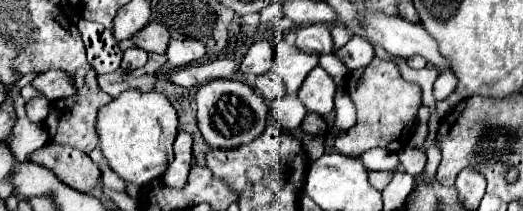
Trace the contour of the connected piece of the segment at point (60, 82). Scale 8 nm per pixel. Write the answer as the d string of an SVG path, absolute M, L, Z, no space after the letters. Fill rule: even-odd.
M48 70L38 74L32 80L32 86L48 100L54 100L56 96L70 96L74 92L72 80L68 80L68 74L60 70Z

